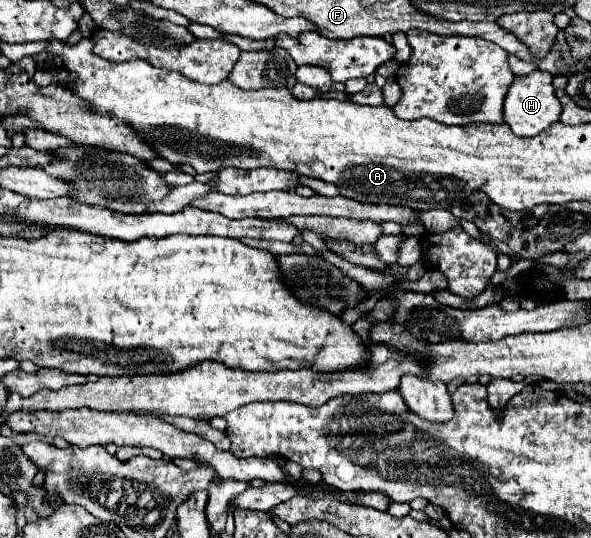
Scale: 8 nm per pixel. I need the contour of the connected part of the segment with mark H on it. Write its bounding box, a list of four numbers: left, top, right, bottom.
[504,70,562,138]

